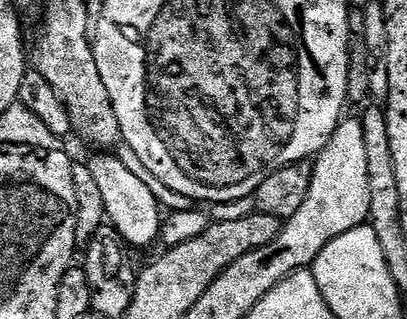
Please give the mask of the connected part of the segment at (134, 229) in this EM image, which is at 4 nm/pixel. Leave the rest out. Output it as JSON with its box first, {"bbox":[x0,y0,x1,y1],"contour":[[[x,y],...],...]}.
{"bbox":[87,154,163,249],"contour":[[[93,154],[87,163],[103,197],[108,223],[113,225],[130,249],[149,248],[158,243],[163,221],[163,207],[152,194],[150,187],[138,179],[116,154]]]}

